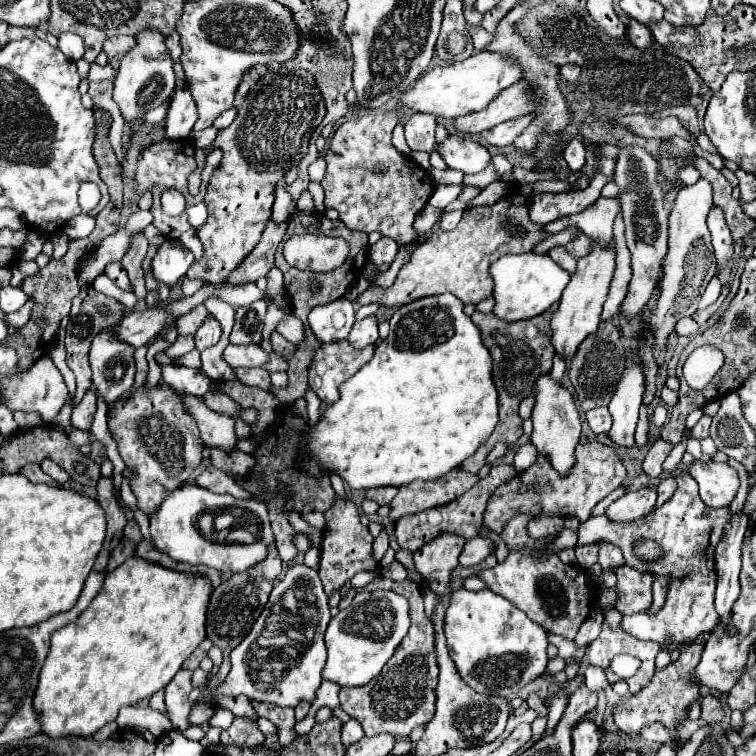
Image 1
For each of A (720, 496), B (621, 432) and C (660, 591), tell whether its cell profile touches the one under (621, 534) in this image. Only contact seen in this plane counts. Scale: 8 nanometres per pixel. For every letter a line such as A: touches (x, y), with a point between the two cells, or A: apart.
A: touches (700, 495)
B: apart
C: touches (666, 593)

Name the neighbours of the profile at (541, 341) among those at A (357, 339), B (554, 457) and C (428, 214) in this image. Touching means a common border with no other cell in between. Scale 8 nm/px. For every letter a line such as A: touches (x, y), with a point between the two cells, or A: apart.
A: apart
B: touches (538, 379)
C: apart

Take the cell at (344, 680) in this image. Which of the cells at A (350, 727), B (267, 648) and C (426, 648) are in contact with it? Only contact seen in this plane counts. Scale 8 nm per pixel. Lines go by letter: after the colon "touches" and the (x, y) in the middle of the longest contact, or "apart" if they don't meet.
A: apart
B: touches (325, 647)
C: touches (399, 642)

